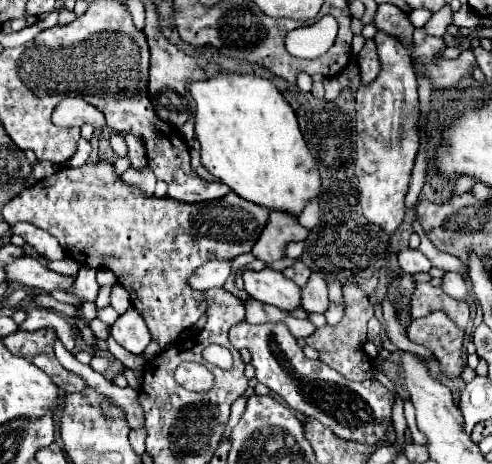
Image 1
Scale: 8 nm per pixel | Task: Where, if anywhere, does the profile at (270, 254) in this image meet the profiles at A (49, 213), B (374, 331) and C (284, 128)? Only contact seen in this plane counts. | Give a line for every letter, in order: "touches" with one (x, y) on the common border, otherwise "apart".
A: touches (261, 230)
B: apart
C: touches (284, 211)

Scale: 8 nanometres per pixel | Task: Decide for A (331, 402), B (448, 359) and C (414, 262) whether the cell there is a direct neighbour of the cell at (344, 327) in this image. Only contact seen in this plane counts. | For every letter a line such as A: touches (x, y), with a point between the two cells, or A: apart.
A: touches (344, 375)
B: apart
C: apart

